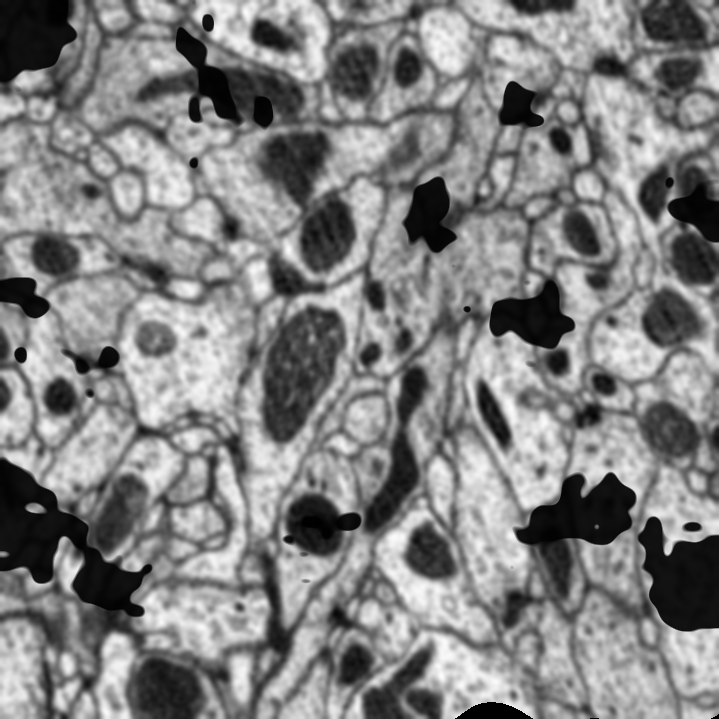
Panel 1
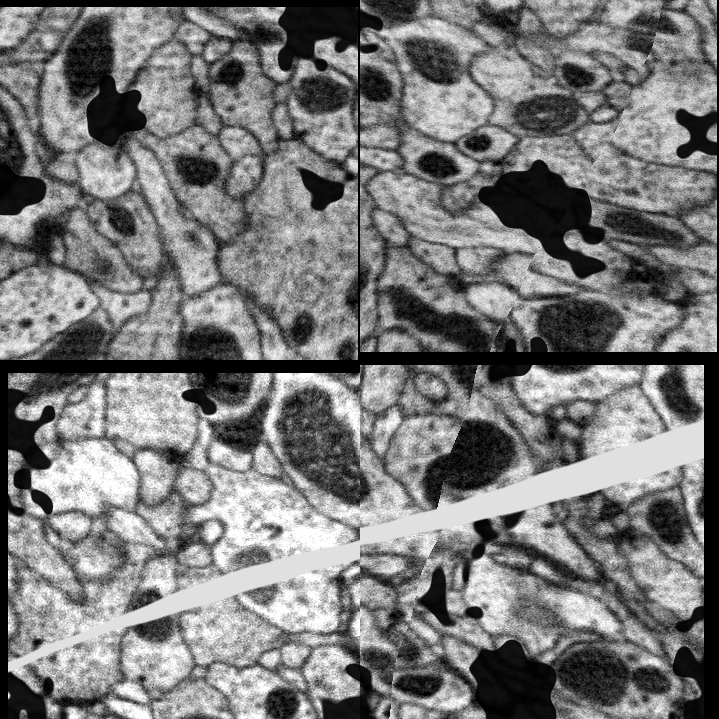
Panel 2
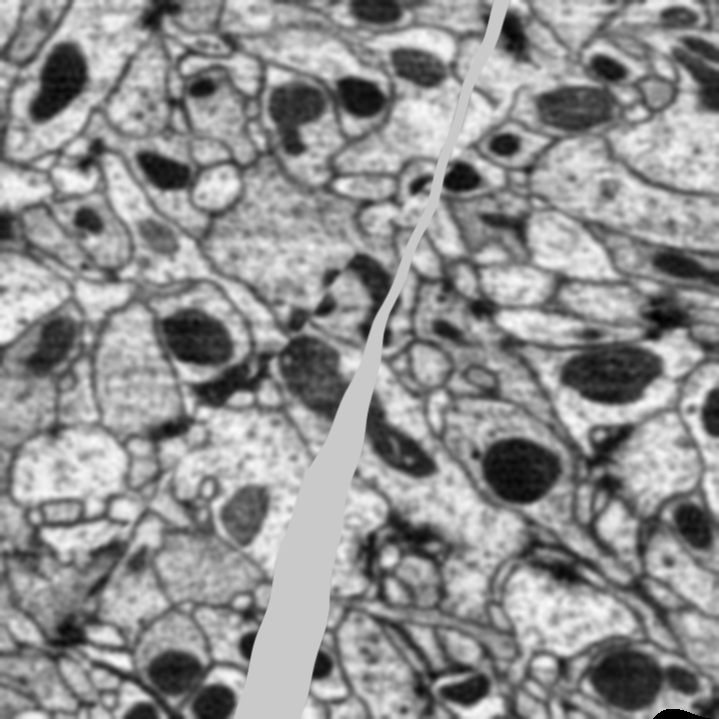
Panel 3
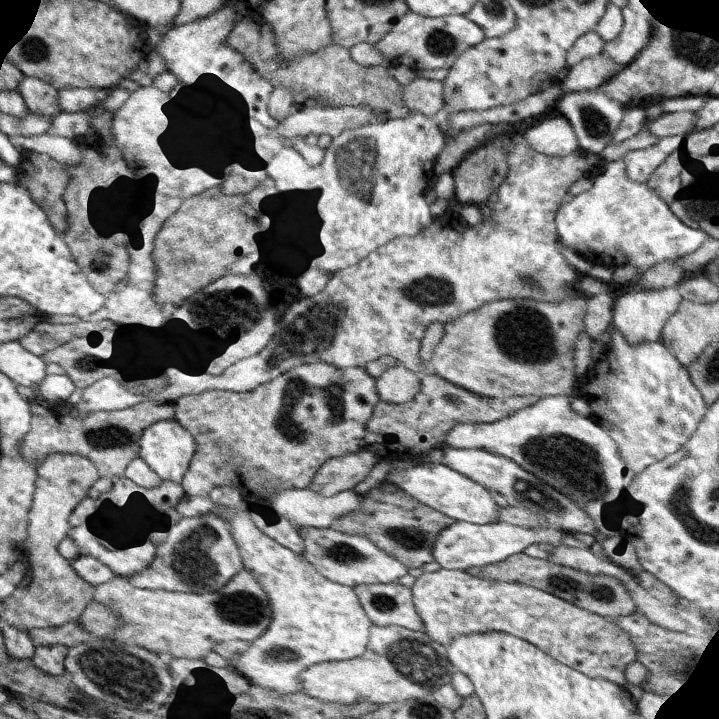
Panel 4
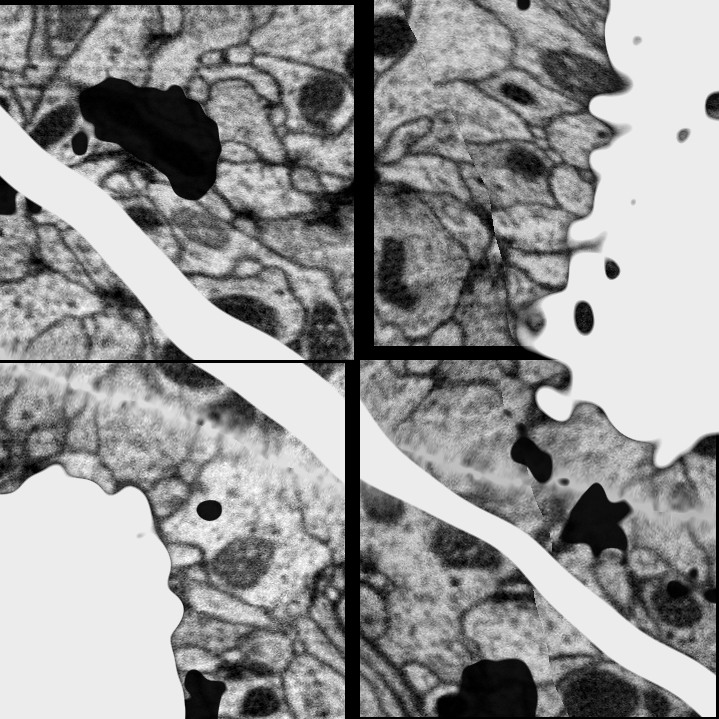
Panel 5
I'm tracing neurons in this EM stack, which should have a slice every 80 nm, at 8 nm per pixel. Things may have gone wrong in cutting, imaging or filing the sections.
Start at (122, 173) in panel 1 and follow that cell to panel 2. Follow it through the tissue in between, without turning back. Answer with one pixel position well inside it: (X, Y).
(128, 526)

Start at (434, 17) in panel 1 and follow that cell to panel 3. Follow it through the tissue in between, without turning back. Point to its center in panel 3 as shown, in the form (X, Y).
(75, 177)

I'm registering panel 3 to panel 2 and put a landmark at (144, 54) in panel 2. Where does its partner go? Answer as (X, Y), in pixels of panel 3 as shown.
(121, 64)

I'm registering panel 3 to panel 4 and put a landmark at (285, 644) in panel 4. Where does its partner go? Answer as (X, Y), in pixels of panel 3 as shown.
(413, 80)

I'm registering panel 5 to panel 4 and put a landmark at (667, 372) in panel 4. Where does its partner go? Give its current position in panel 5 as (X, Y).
(624, 459)

